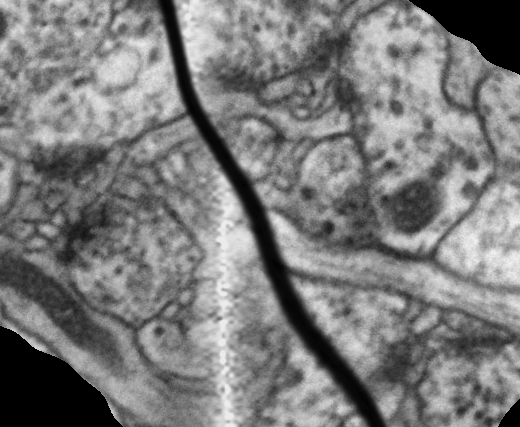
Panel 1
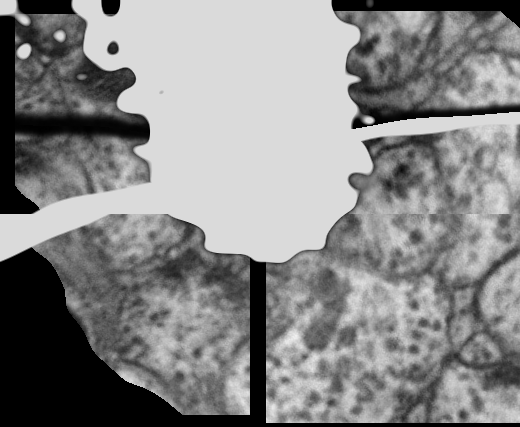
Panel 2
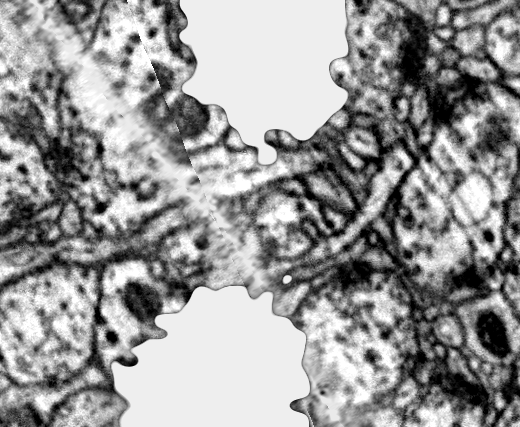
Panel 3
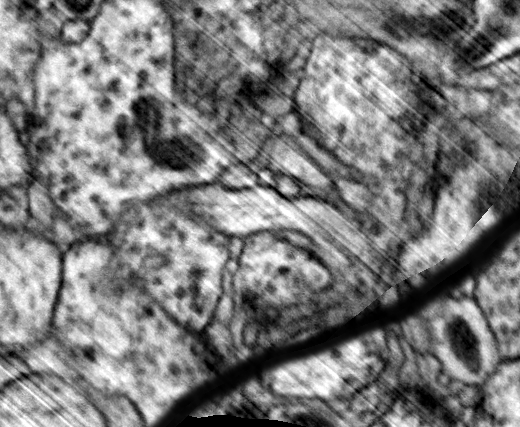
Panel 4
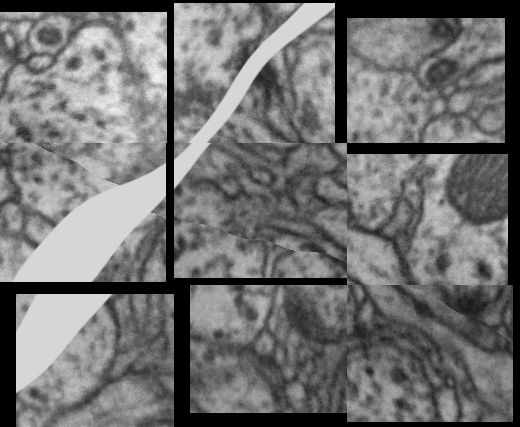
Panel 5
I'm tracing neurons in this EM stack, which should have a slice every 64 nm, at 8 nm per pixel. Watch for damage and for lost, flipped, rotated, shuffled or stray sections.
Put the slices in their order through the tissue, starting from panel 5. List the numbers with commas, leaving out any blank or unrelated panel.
5, 2, 4, 3, 1

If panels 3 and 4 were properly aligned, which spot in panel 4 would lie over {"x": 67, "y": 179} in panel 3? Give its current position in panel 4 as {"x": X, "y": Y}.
{"x": 38, "y": 155}

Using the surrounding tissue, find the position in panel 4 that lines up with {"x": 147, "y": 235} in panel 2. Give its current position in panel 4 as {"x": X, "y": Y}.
{"x": 326, "y": 80}

